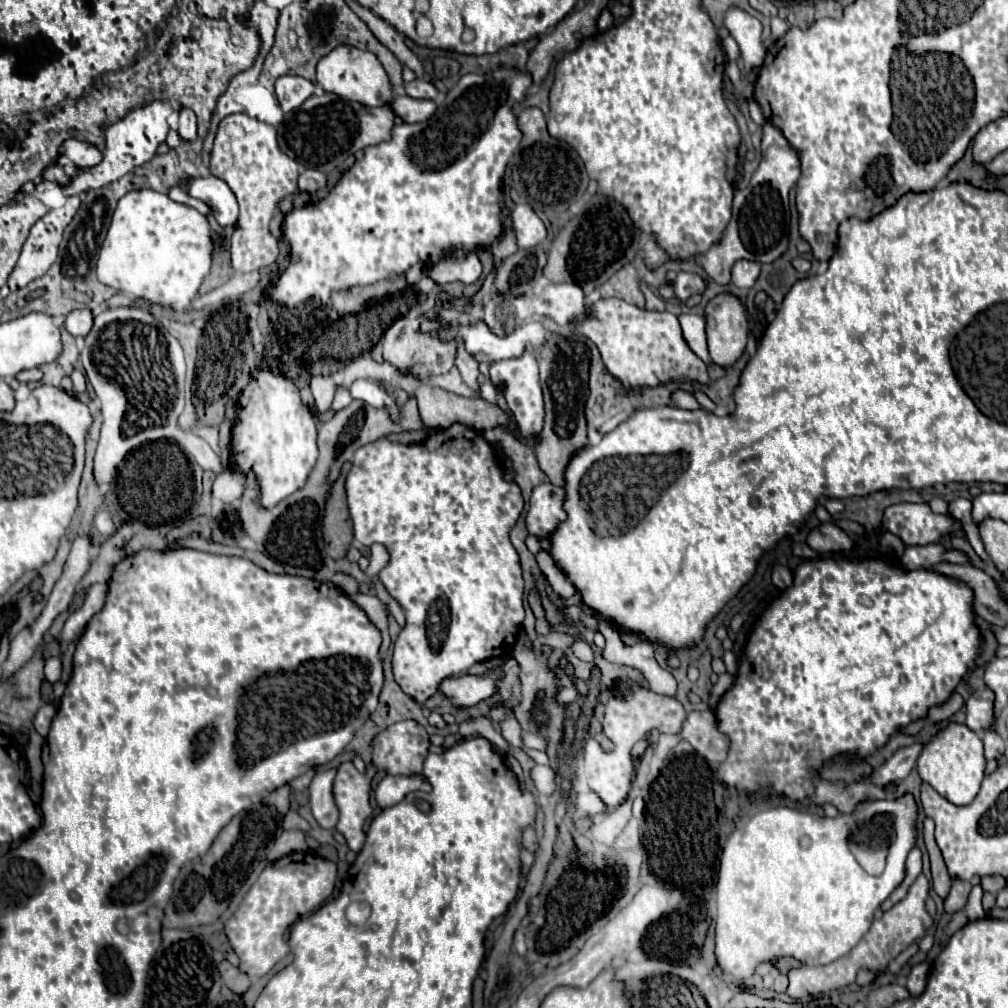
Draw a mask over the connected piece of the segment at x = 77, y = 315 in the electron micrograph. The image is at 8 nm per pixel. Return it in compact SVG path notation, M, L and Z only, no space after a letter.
M73 310L67 316L65 328L73 334L73 336L87 336L89 330L93 328L93 312L91 310Z

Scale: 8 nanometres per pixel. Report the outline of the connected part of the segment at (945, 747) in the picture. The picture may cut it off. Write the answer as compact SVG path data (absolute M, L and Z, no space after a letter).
M949 724L935 738L931 738L917 760L917 770L923 782L931 784L945 800L955 806L967 806L975 800L985 778L985 756L981 738L963 724Z

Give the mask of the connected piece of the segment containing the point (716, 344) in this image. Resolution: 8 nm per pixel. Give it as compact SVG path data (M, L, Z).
M721 294L707 304L705 320L713 364L721 368L735 364L747 344L747 314L743 304L731 294Z

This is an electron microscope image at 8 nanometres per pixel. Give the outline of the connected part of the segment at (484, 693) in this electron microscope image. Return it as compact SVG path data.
M497 672L493 676L453 676L447 678L439 690L455 704L455 706L473 706L483 698L493 696L495 690L495 680L499 680L503 672Z

